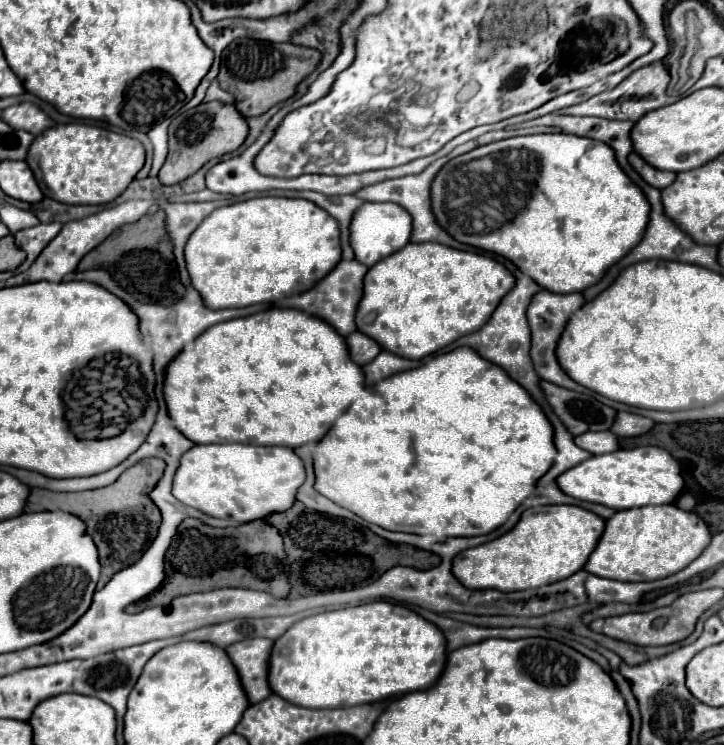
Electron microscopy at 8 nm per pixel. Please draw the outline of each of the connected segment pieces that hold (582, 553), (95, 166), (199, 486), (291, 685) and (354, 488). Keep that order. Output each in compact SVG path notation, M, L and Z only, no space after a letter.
M576 505L534 507L524 511L516 527L506 535L456 555L454 575L464 587L498 589L504 593L550 585L584 569L604 527L606 521L602 517Z
M56 123L34 137L26 163L44 197L66 205L104 205L114 201L144 165L140 141L84 123Z
M194 445L180 459L172 495L206 515L248 523L272 513L288 511L294 505L296 491L304 479L304 463L288 445Z
M372 601L358 607L306 617L274 645L270 687L286 701L310 709L336 709L384 701L388 697L430 689L446 663L446 639L412 609Z
M458 347L448 353L440 353L426 361L422 367L414 371L404 371L402 375L392 375L390 379L384 379L382 383L368 385L364 378L364 389L356 391L356 397L348 403L346 413L340 413L332 429L324 435L324 439L314 447L314 471L316 471L316 485L314 489L328 497L330 501L338 503L340 507L356 513L358 517L380 525L388 531L404 531L404 533L416 533L416 535L434 535L438 539L446 537L476 537L486 535L494 529L498 529L510 513L532 495L536 481L552 467L556 457L554 447L554 429L550 421L546 419L542 407L530 397L530 393L510 379L502 367L488 363L482 359L474 349L470 347Z

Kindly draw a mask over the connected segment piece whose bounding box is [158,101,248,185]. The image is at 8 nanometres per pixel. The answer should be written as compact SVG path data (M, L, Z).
M210 101L210 103L200 103L198 107L174 117L170 123L168 135L170 135L168 157L158 173L158 179L162 185L180 183L186 177L194 175L210 159L238 149L248 135L248 125L234 105L222 105L216 101Z

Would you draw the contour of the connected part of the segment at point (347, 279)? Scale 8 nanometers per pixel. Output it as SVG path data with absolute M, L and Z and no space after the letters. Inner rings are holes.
M356 259L342 261L342 263L338 263L338 267L334 271L330 271L330 275L326 275L326 279L322 279L322 283L318 283L318 287L304 291L302 295L282 299L278 305L294 307L294 309L306 311L310 315L318 315L320 319L326 319L328 323L332 323L332 327L340 335L346 337L346 335L354 333L354 329L356 329L356 311L358 311L358 303L362 299L364 275L366 273L368 273L368 267L362 265L360 261L356 261Z

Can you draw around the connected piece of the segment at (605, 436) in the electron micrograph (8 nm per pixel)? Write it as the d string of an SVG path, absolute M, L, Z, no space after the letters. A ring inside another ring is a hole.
M600 431L600 433L586 433L574 437L576 445L582 447L584 451L590 451L592 455L602 455L602 453L612 453L618 449L618 437L612 431Z

